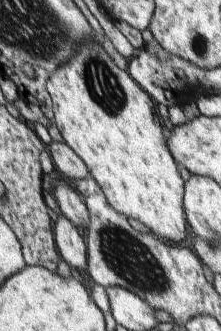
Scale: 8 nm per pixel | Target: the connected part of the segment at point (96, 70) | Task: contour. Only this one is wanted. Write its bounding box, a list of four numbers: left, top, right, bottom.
[46,33,187,244]

